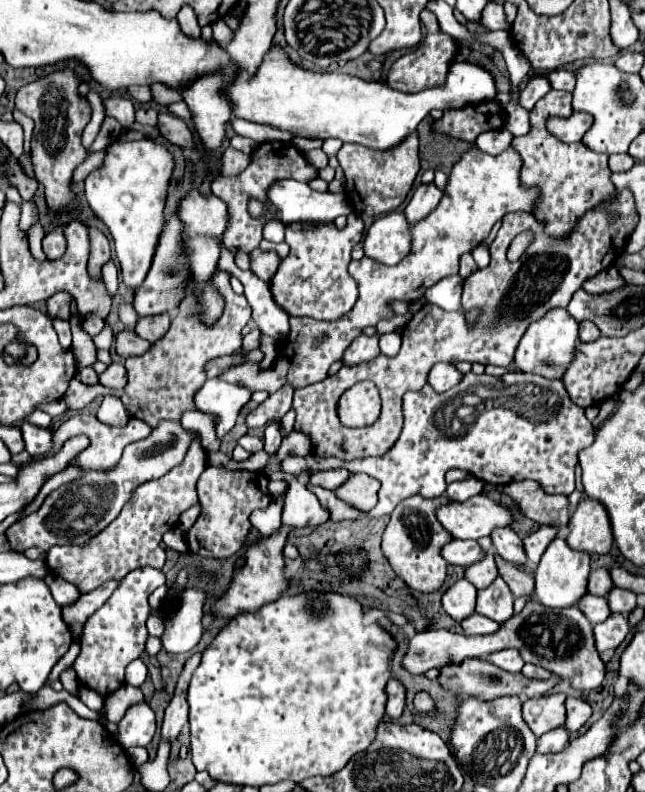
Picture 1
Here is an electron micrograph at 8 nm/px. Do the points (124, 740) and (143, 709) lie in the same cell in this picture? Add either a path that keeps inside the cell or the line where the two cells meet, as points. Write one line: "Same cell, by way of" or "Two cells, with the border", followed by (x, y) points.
Same cell, by way of (141, 727)

